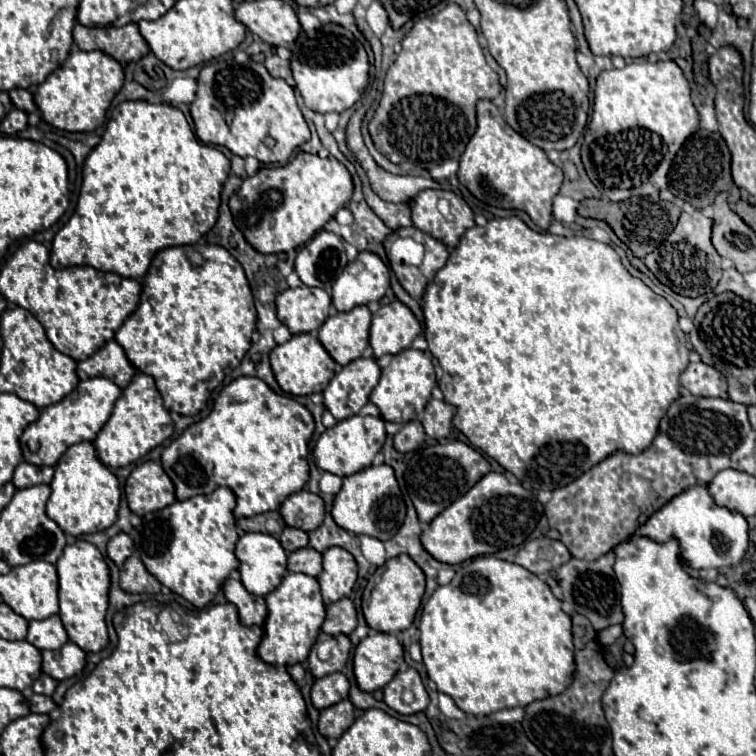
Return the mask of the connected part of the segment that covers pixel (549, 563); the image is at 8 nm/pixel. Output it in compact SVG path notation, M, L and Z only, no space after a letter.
M535 538L535 540L525 542L519 548L519 552L515 556L515 564L527 568L533 574L541 574L541 572L557 570L569 558L571 558L571 554L561 540Z

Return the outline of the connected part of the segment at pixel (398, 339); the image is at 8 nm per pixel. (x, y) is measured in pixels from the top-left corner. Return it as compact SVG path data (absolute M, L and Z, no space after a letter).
M399 300L387 304L387 306L381 306L379 312L373 316L373 322L371 322L371 330L369 330L369 346L373 348L373 356L375 358L381 358L385 354L397 354L405 348L411 346L413 338L421 332L421 326L417 322L417 318L413 316L413 312Z

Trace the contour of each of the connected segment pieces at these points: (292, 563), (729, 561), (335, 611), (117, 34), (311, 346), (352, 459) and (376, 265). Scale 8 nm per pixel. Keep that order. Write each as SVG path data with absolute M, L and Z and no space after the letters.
M311 546L295 550L289 554L287 568L291 572L303 572L307 576L319 576L321 572L321 554L315 552Z
M689 488L689 492L681 492L675 500L669 500L661 510L657 510L643 526L639 526L635 534L653 538L655 542L667 542L675 536L683 550L681 556L697 570L735 566L741 562L749 546L747 520L739 512L717 506L705 488Z
M343 598L331 606L327 606L327 616L321 626L325 634L337 636L337 634L351 634L357 626L357 612L349 598Z
M125 24L121 28L115 26L81 26L73 28L73 44L79 50L101 50L113 56L119 64L129 64L133 60L143 58L149 52L147 42L139 34L137 24Z
M295 334L289 342L275 346L269 354L269 360L271 360L271 370L275 374L277 384L285 394L291 394L291 396L323 392L329 380L333 378L335 366L337 366L313 334Z
M351 416L347 420L337 422L333 428L325 430L315 448L313 448L313 460L317 464L317 468L321 468L323 472L331 472L335 476L351 476L355 472L361 472L365 468L371 466L375 454L381 450L383 442L385 442L385 424L381 418L373 418L373 416Z
M361 252L333 284L331 300L337 312L377 302L389 288L389 270L373 252Z

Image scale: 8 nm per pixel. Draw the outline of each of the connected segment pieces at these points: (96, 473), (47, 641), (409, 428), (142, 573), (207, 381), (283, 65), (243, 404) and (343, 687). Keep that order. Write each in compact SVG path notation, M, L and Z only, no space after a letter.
M79 442L67 448L55 466L51 480L51 496L47 500L47 516L69 536L83 536L107 530L117 520L121 490L111 470L95 456L91 442Z
M55 614L45 620L31 620L25 640L39 650L59 650L67 644L69 636L61 624L61 618Z
M411 420L403 424L403 428L393 436L393 446L397 452L411 452L417 450L425 440L425 432L419 420Z
M129 556L121 570L121 588L125 592L133 594L157 594L161 590L161 584L155 576L147 572L139 556Z
M187 244L187 246L175 246L175 248L165 248L165 250L159 250L143 278L143 290L141 290L141 298L139 298L139 306L135 308L135 312L123 322L123 326L117 330L115 334L115 340L123 346L129 362L143 374L149 374L155 378L155 386L163 398L163 406L171 412L177 412L177 414L185 414L185 416L191 416L191 414L199 414L211 392L223 382L225 374L229 370L233 370L243 354L249 350L251 346L251 334L255 332L255 322L257 322L257 312L255 312L255 304L253 304L253 294L251 294L251 288L249 288L249 282L245 278L245 272L241 268L241 264L221 246L215 246L215 244Z
M271 54L265 58L265 68L269 70L271 76L275 78L291 78L291 68L289 68L289 62L287 60L281 60L277 54Z
M243 376L219 392L209 416L185 428L185 432L163 450L161 466L175 484L177 500L209 494L219 486L227 486L237 498L237 506L233 510L235 518L249 518L269 510L279 510L289 494L295 494L305 486L309 480L309 464L303 456L309 454L307 442L313 434L313 428L313 416L303 404L289 396L275 394L263 380L255 376Z
M335 672L315 680L311 688L311 702L317 710L323 710L337 704L339 700L345 700L347 694L349 694L349 680L345 678L345 674Z

